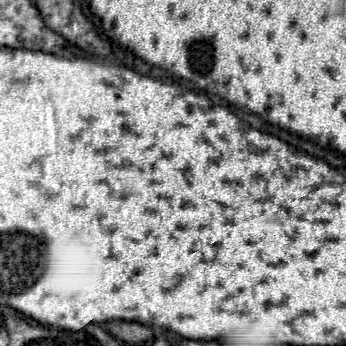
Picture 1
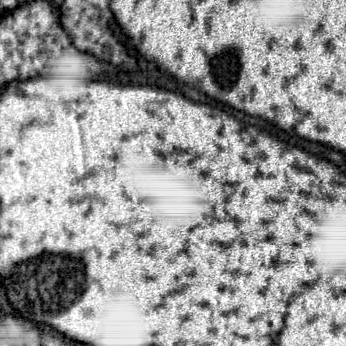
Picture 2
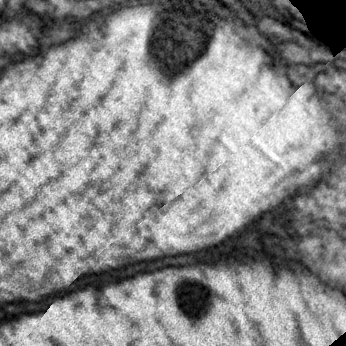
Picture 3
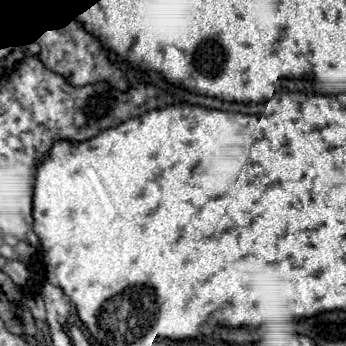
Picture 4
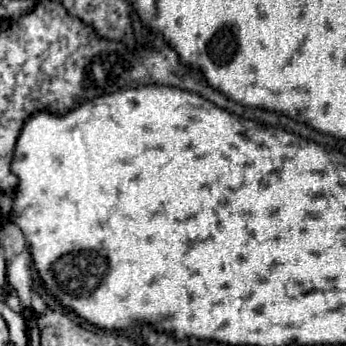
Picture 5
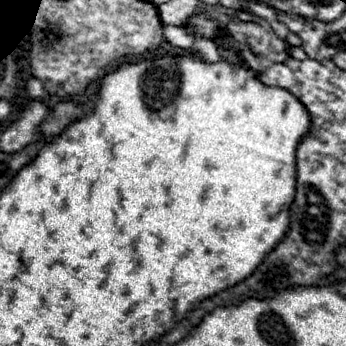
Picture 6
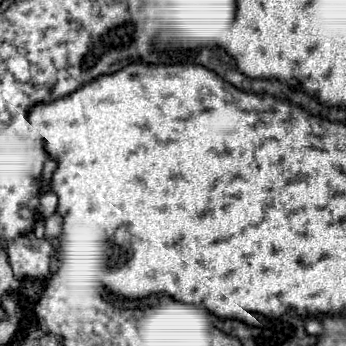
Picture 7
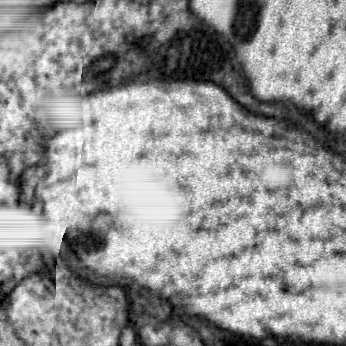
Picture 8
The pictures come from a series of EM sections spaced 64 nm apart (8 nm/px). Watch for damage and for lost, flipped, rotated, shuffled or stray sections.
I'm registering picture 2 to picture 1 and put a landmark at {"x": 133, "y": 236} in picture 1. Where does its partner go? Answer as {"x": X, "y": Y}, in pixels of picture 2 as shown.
{"x": 164, "y": 257}

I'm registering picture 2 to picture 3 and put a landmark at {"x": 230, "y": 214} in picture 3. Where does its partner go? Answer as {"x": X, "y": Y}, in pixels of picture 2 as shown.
{"x": 145, "y": 106}

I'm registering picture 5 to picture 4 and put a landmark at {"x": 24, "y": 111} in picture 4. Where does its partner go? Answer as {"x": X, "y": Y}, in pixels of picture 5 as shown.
{"x": 28, "y": 53}

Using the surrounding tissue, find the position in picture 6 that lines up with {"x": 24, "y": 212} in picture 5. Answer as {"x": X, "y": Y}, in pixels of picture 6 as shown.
{"x": 242, "y": 67}

